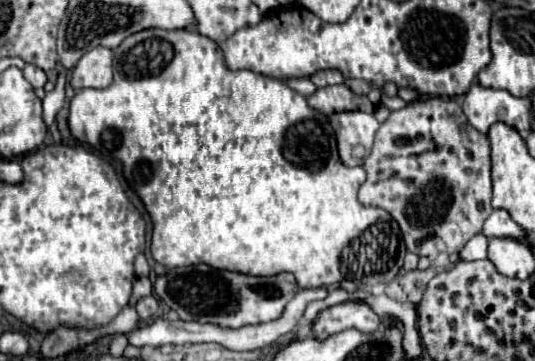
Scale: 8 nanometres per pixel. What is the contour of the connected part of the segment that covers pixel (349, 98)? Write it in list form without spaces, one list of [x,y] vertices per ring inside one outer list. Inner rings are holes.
[[[333,85],[317,89],[315,95],[307,97],[311,107],[323,111],[325,115],[341,113],[341,111],[373,111],[367,97],[355,95],[347,85]]]

